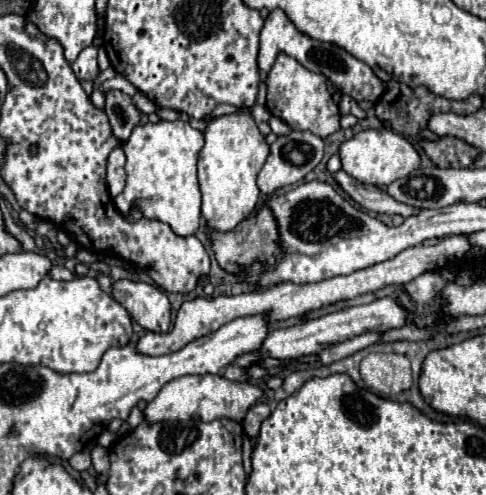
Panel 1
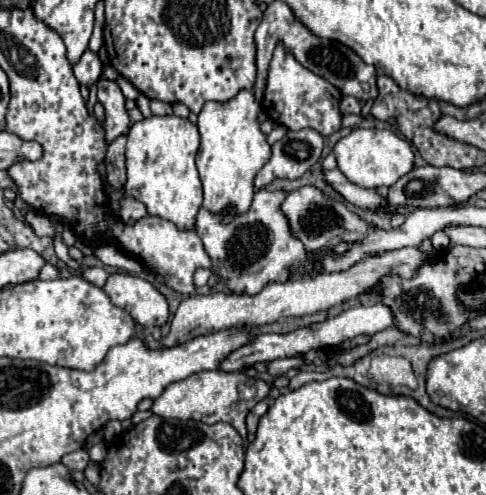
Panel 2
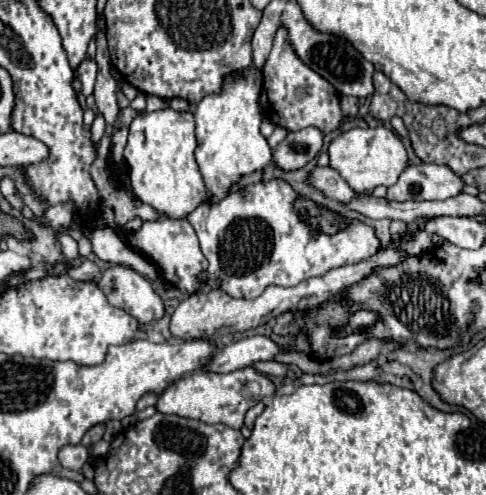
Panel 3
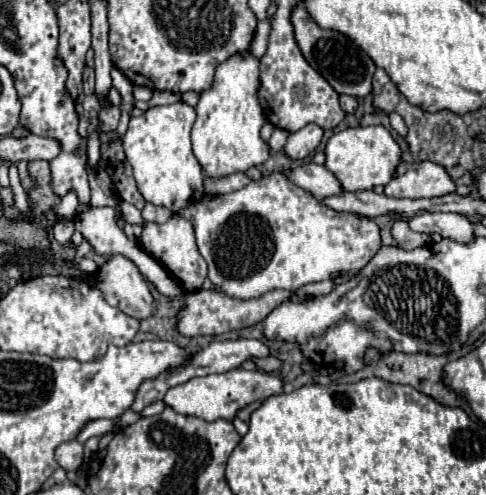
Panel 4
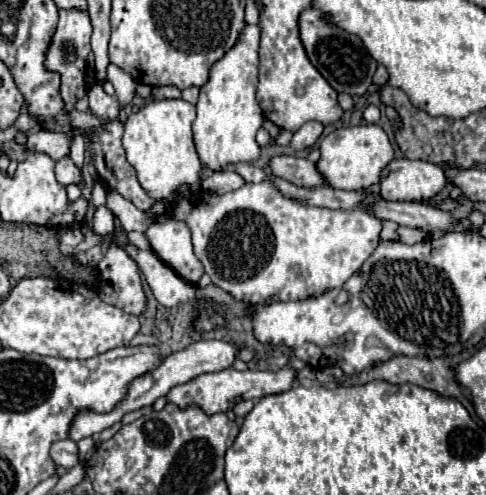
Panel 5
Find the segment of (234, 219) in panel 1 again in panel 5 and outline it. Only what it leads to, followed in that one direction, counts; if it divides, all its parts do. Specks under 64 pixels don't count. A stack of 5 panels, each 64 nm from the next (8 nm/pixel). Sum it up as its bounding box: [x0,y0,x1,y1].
[192,24,264,172]

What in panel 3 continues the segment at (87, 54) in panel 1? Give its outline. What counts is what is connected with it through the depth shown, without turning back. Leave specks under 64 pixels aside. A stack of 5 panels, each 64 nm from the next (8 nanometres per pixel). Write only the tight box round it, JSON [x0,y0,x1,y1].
[76,58,98,96]

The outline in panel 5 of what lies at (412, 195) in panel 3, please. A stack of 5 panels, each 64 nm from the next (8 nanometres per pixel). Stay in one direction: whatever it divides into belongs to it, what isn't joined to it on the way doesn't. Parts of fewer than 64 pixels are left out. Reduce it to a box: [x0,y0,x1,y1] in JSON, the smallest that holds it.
[380,160,448,202]

